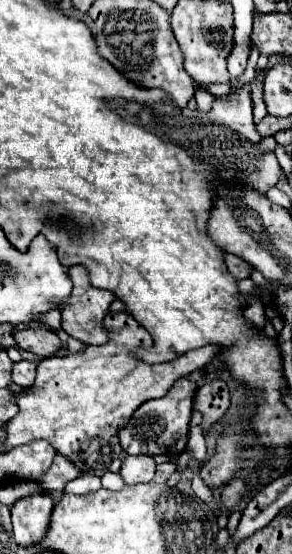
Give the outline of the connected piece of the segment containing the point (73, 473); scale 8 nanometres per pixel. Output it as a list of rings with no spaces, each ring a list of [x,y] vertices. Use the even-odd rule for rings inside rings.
[[[55,455],[53,465],[49,467],[49,471],[41,477],[41,487],[43,489],[55,489],[55,491],[63,491],[63,487],[73,481],[75,477],[79,477],[81,471],[75,467],[75,463],[63,455]]]

